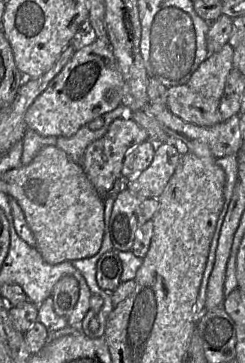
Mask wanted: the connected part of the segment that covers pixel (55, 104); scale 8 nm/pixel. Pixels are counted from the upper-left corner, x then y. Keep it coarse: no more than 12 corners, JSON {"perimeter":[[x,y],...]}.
{"perimeter":[[96,39],[30,105],[27,130],[70,137],[122,106],[123,76]]}

